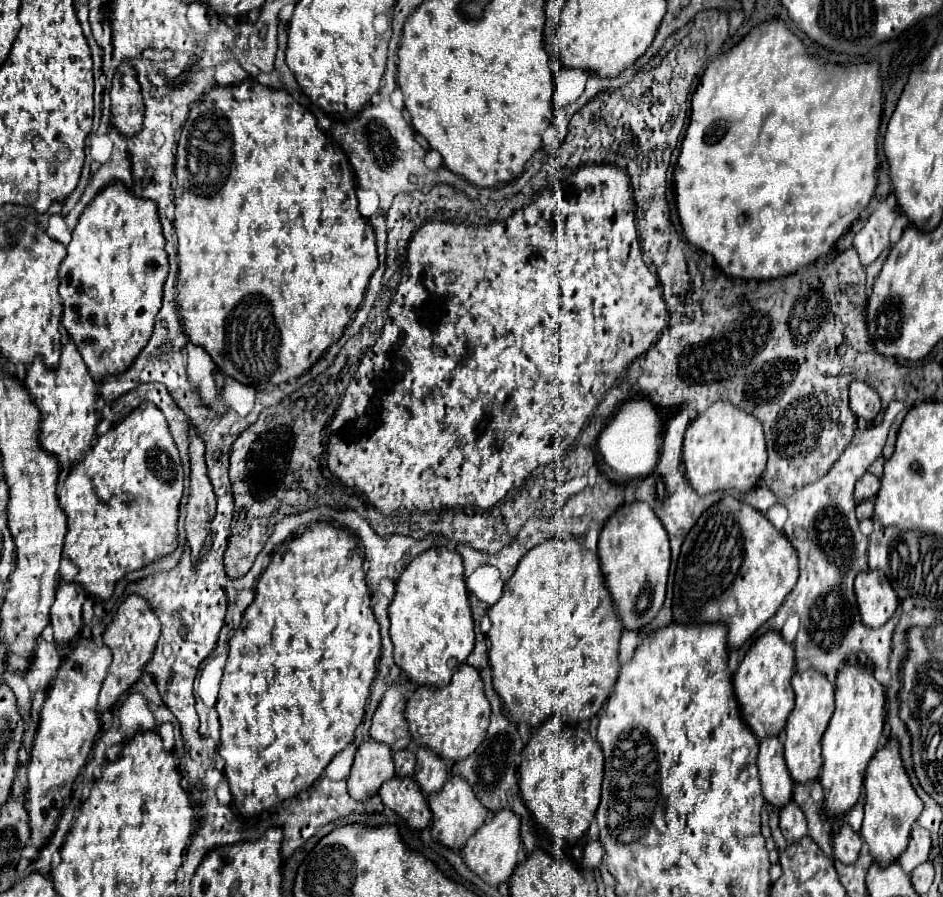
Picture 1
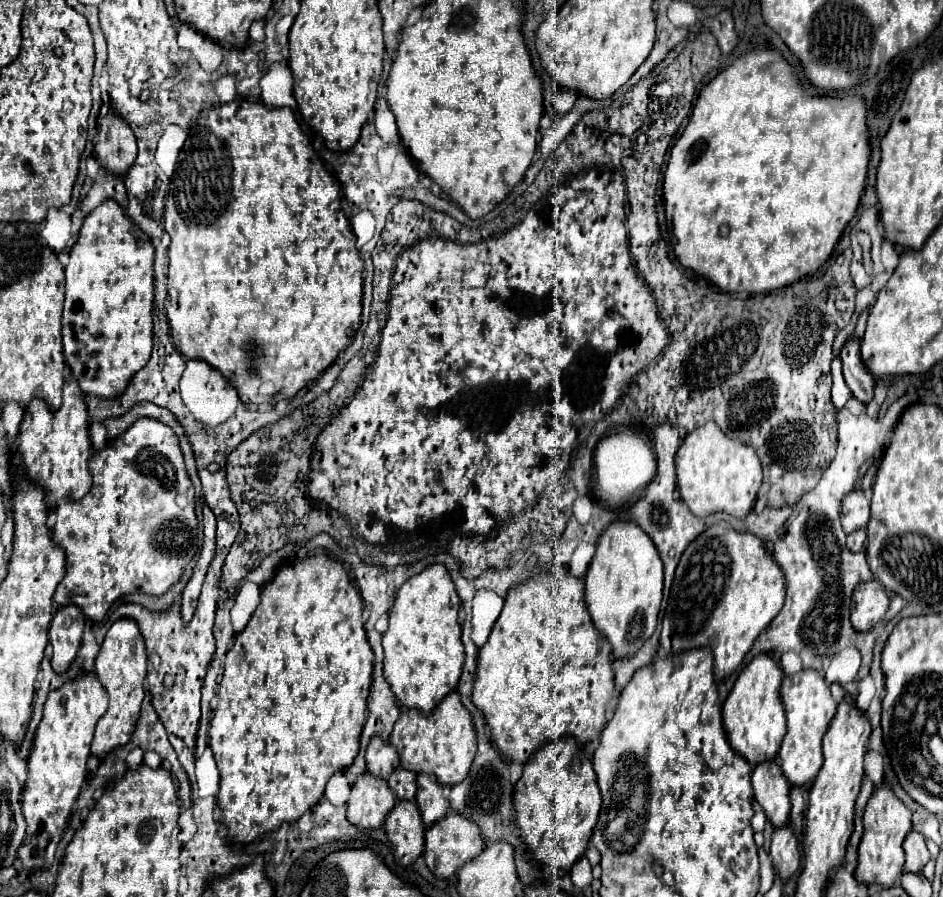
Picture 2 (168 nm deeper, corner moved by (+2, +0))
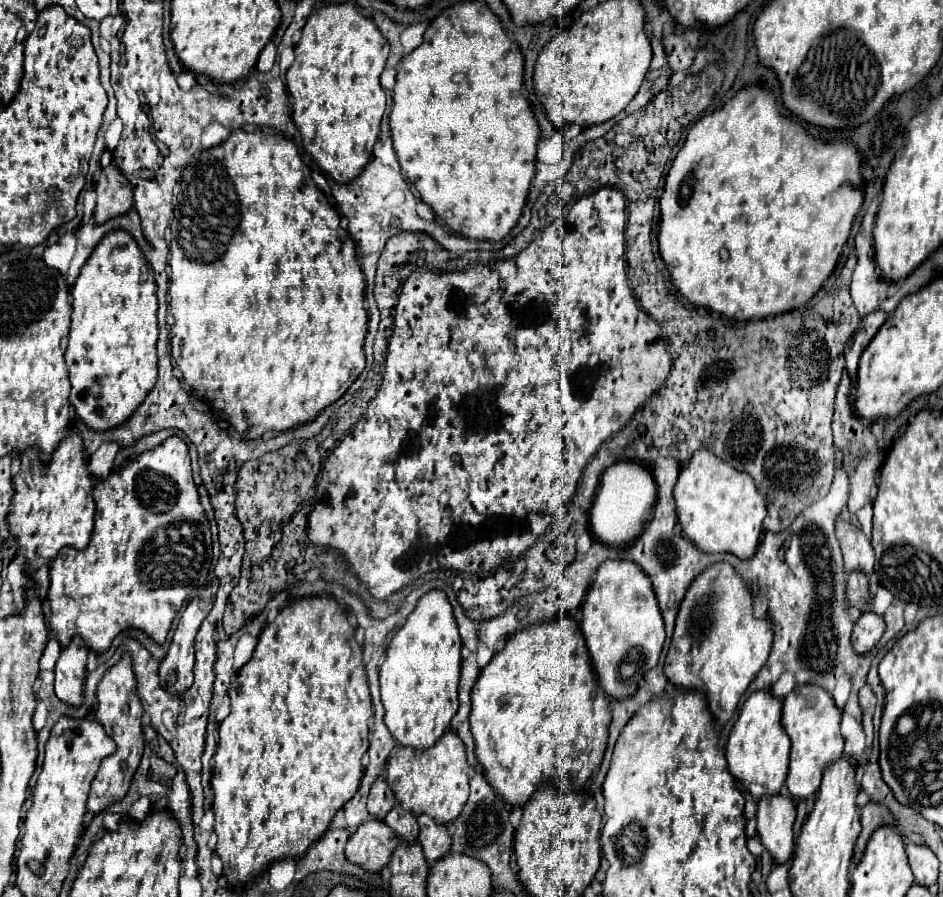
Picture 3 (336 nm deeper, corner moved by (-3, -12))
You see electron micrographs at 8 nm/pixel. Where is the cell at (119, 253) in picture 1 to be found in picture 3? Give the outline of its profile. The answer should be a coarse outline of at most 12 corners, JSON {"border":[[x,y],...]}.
{"border":[[108,232],[72,288],[70,402],[122,424],[156,382],[156,282]]}

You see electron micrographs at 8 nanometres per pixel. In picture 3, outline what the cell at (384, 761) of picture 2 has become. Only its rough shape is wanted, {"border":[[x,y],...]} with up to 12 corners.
{"border":[[384,776],[368,794],[370,816],[384,820],[396,800]]}

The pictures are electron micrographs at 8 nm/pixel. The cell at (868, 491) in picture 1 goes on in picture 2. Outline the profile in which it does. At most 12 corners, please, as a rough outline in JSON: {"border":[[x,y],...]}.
{"border":[[855,488],[841,502],[845,534],[865,528],[869,500]]}

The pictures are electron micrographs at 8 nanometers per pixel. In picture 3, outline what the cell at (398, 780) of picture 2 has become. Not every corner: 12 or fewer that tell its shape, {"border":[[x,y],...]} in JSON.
{"border":[[396,804],[384,822],[392,822],[402,840],[418,838],[414,812]]}

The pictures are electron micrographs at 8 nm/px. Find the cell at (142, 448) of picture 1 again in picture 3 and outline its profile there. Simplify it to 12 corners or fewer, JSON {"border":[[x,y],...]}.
{"border":[[178,436],[100,480],[48,626],[162,644],[206,584],[210,526]]}

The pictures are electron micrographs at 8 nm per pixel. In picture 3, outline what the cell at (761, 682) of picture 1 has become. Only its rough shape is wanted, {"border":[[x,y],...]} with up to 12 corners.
{"border":[[752,692],[728,736],[730,774],[758,800],[786,782],[782,700]]}

